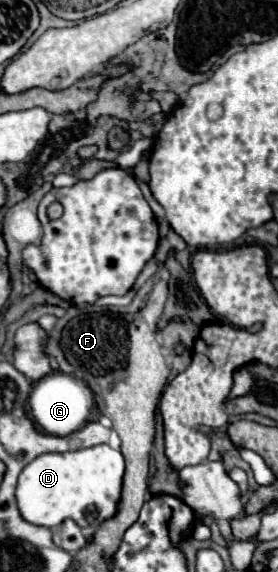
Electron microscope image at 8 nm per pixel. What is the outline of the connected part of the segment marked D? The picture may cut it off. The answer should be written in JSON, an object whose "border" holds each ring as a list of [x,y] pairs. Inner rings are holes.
{"border":[[[94,445],[68,453],[46,453],[24,467],[18,479],[16,501],[22,517],[34,525],[56,527],[64,519],[76,521],[80,527],[98,529],[104,521],[118,513],[122,499],[124,457],[110,445]]]}

